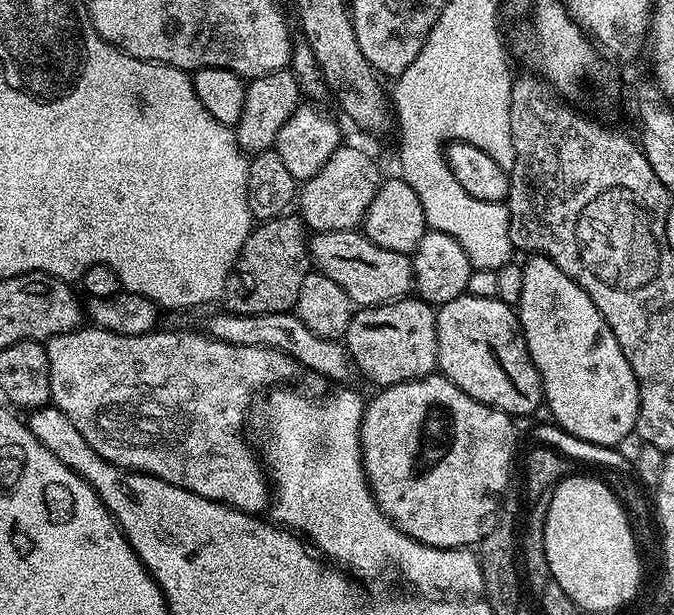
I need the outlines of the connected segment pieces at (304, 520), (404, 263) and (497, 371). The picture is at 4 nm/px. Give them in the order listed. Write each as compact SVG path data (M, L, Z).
M292 386L273 387L263 397L264 409L260 412L258 452L274 485L274 495L270 500L270 513L272 512L273 516L271 519L279 527L302 534L303 539L317 553L324 552L320 554L325 561L361 581L372 580L375 576L382 575L387 568L393 568L400 572L406 583L413 584L416 587L413 589L420 594L455 594L464 598L469 594L483 593L480 558L471 547L426 546L398 530L398 526L390 523L386 514L380 512L368 479L364 476L364 460L360 456L360 423L364 417L365 397L360 397L356 392L336 392L325 404L319 404L318 401L288 387Z
M360 230L318 232L311 238L307 241L311 267L326 274L326 278L334 278L353 305L388 304L391 300L405 299L413 291L411 255L382 250L382 246L370 242Z
M462 295L436 308L439 371L458 390L507 416L529 416L541 407L544 387L528 353L520 317L513 305L490 298Z

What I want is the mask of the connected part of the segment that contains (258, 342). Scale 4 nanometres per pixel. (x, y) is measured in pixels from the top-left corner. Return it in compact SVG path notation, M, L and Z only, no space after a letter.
M227 310L219 311L202 325L203 331L216 340L242 346L274 348L286 353L301 369L310 368L328 380L348 380L354 376L354 365L343 343L314 334L314 330L306 326L306 322L296 317L295 311L278 314L237 314Z

